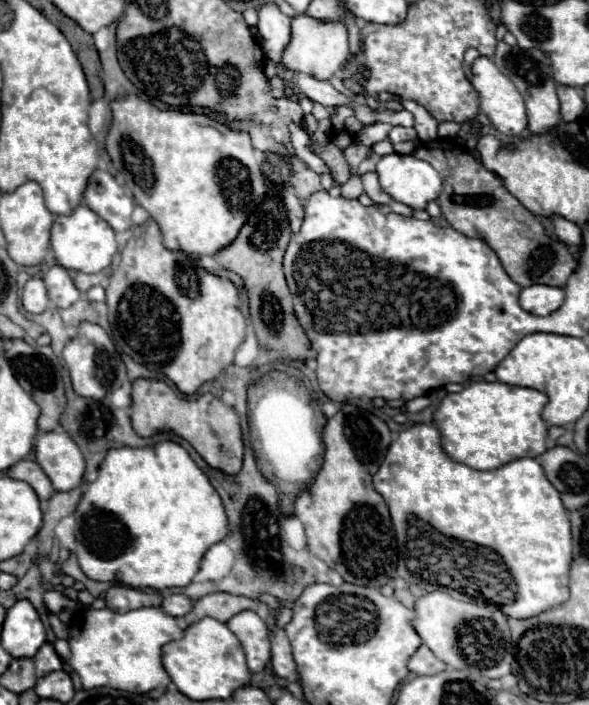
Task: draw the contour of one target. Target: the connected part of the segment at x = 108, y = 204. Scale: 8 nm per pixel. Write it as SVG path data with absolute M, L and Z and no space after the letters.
M95 170L83 192L83 204L87 204L95 214L103 216L115 232L125 232L131 228L133 200L125 194L115 178L105 170Z

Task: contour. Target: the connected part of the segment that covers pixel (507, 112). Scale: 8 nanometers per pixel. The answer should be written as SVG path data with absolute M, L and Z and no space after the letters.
M479 56L471 68L473 72L473 88L477 90L479 94L479 106L481 106L481 112L491 120L493 128L503 134L503 136L509 136L509 138L517 138L517 136L523 136L525 130L527 130L527 112L525 112L525 102L521 98L521 94L517 92L515 84L503 74L499 72L499 68L485 56Z

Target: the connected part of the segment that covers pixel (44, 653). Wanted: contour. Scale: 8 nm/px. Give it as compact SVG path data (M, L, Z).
M45 642L39 652L33 656L33 662L35 662L35 670L37 670L37 676L43 678L47 676L49 672L55 672L55 670L63 670L63 662L61 658L57 656L53 644Z

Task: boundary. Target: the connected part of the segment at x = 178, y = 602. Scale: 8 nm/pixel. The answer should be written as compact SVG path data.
M171 594L171 596L163 598L163 602L161 602L163 612L167 612L169 616L175 616L175 618L185 616L191 610L191 606L193 606L193 602L183 594Z

